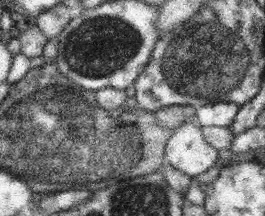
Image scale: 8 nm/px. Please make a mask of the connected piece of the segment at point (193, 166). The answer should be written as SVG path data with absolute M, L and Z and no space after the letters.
M187 118L172 130L164 148L163 161L188 177L195 178L218 162L218 151L208 145L195 118Z

